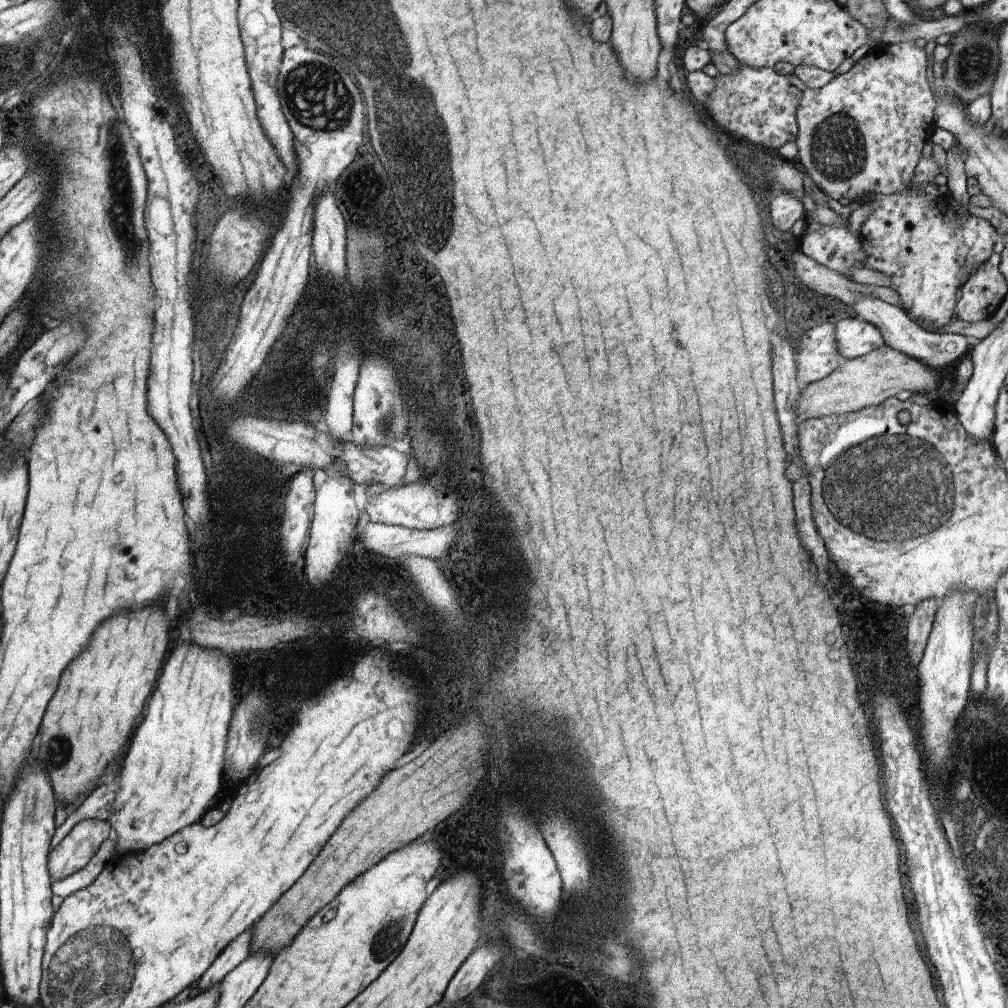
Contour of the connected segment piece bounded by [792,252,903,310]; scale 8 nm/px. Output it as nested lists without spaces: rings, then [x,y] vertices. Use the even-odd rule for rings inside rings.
[[[795,252],[792,256],[797,280],[808,290],[816,290],[818,294],[826,294],[840,299],[846,305],[854,305],[864,295],[876,296],[886,303],[902,310],[902,300],[898,292],[891,287],[864,285],[856,283],[848,277],[841,276],[824,266],[819,266],[814,260],[802,252]]]

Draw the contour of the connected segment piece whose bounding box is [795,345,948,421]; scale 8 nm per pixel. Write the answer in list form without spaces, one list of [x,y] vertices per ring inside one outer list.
[[[885,345],[865,356],[846,359],[846,363],[835,369],[829,376],[808,385],[797,401],[796,414],[798,421],[817,417],[844,415],[874,404],[883,404],[888,398],[895,397],[902,390],[921,393],[939,399],[939,388],[948,374],[932,370],[916,358],[911,358],[894,348]]]

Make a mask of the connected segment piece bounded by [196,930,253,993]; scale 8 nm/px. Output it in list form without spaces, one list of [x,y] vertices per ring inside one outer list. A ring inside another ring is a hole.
[[[250,930],[244,932],[218,956],[209,971],[196,984],[196,987],[200,989],[200,993],[221,984],[226,976],[234,971],[235,967],[245,963],[251,954],[249,949],[251,948],[252,936],[253,933]]]

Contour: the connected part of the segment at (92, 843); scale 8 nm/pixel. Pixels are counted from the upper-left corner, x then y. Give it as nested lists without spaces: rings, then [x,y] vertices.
[[[107,820],[79,823],[49,856],[48,866],[53,882],[62,881],[84,868],[99,850],[99,845],[109,839],[110,832]]]

